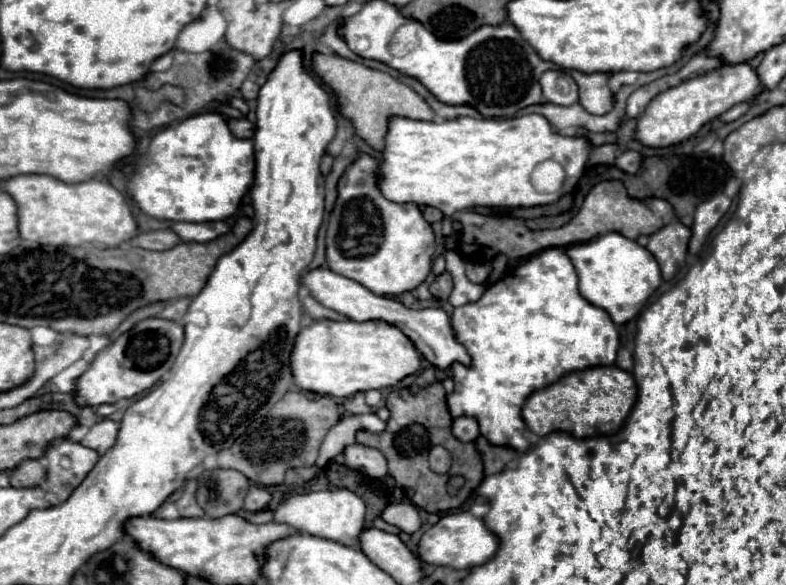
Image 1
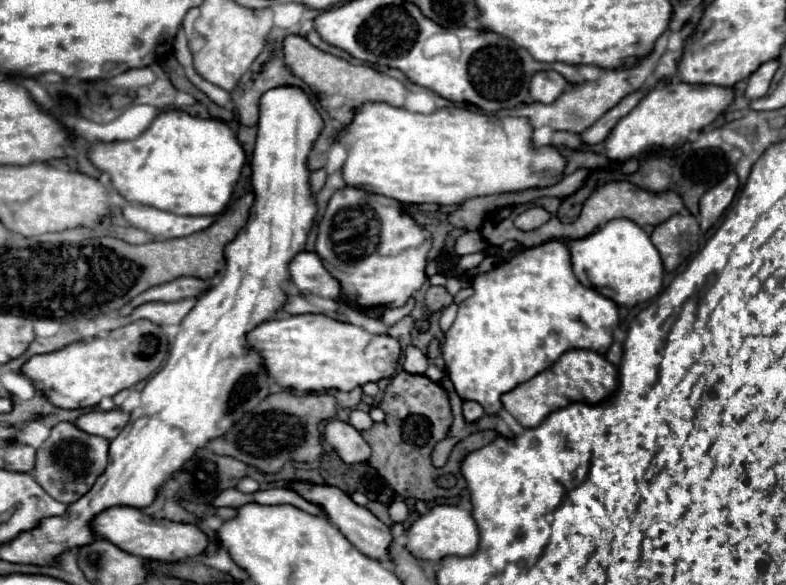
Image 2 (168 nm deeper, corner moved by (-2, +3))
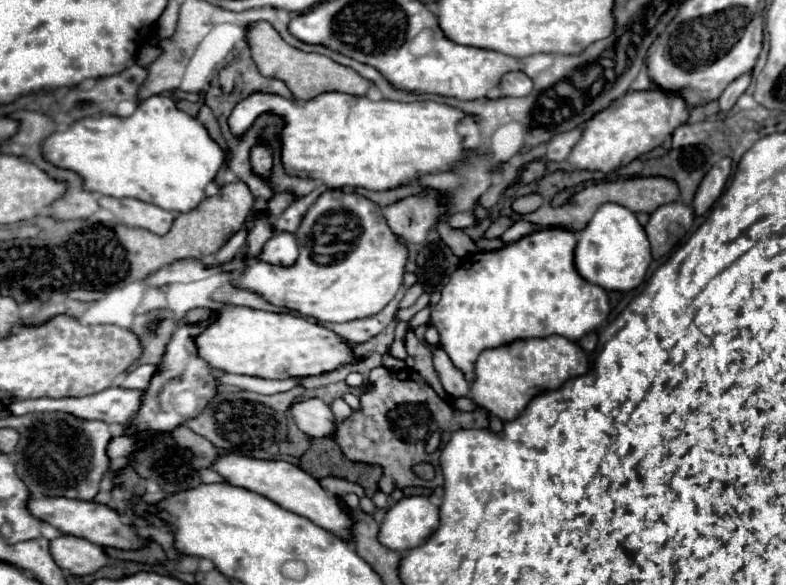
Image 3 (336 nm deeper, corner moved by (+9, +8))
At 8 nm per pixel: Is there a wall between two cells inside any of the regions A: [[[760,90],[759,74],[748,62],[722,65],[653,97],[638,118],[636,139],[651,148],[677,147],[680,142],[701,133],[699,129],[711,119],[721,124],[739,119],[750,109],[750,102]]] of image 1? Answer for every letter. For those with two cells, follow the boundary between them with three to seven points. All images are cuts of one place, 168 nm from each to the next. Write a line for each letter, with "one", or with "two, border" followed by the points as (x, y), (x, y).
A: two, border (749, 102), (745, 101), (734, 104), (717, 120)

